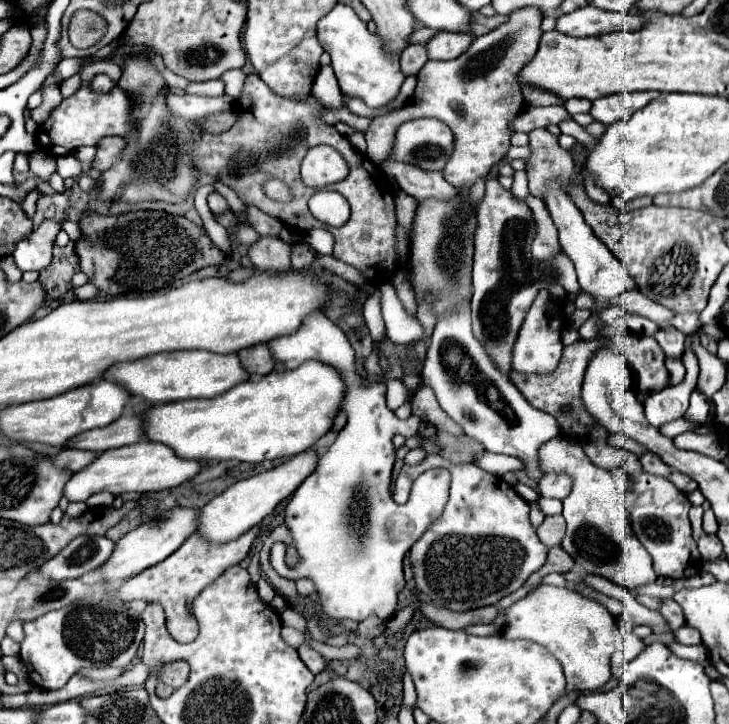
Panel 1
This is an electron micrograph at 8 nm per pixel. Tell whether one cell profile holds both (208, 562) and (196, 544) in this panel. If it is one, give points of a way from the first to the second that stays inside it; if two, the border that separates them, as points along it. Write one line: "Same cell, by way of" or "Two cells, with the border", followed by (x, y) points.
Same cell, by way of (203, 556)

